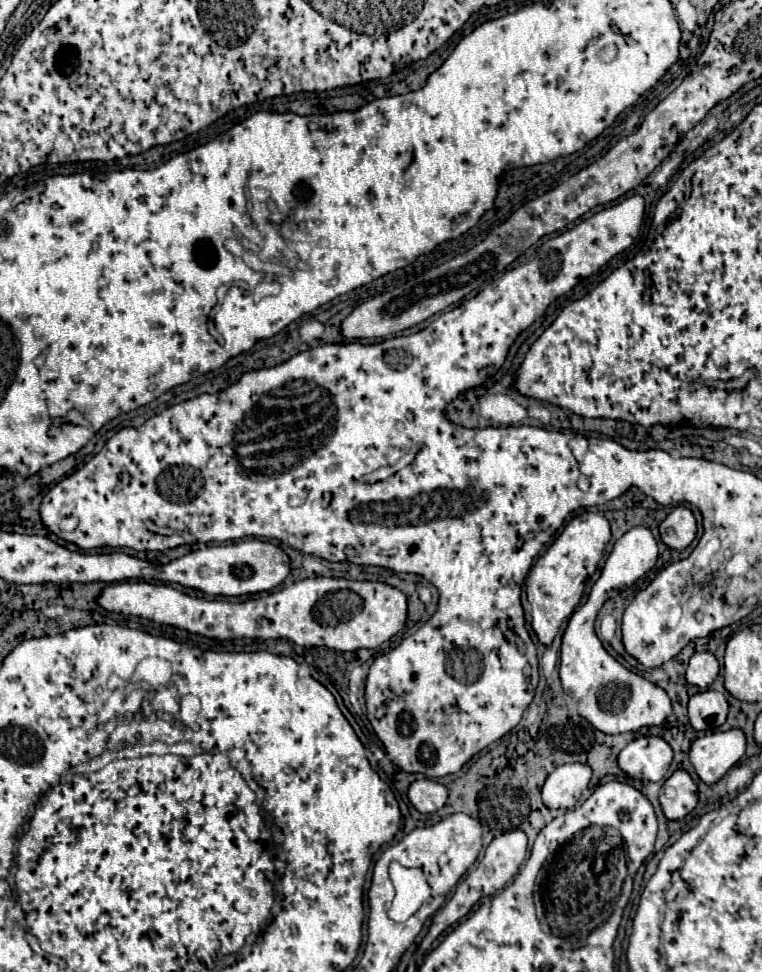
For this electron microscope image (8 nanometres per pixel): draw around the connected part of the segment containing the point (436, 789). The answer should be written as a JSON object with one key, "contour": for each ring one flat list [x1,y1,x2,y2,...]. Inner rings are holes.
{"contour":[[417,779,409,787,409,801,419,813,435,813,447,801,447,789,433,779]]}

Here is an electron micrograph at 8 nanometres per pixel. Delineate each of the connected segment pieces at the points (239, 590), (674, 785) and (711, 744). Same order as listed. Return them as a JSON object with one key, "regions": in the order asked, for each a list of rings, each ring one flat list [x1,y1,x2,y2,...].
{"regions":[[[245,539,229,545,211,545,205,549,191,551,181,559,175,559,167,565,159,565,159,575,153,575,153,579,193,587,209,595,239,597,271,591,287,575,289,575,289,557,279,545,261,539]],[[677,769,661,787,659,803,667,819,683,819,697,805,697,785,691,775]],[[741,729,719,731,699,737,691,745,691,763,707,783,717,783,745,755,745,733]]]}

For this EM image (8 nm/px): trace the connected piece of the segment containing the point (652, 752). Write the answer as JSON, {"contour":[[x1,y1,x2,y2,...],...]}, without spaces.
{"contour":[[655,735,637,737,619,753,619,767,641,781,661,781,671,765,671,745]]}

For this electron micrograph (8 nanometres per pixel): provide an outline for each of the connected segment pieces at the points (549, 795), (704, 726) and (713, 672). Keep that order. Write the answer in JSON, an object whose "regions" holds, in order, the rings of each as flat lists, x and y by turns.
{"regions":[[[569,763,557,767,543,785,543,803,549,809,571,809,577,805,581,793,591,779,591,767,583,763]],[[719,691,695,693,689,699,689,721,695,731,717,731,727,717,727,699]],[[695,653,689,659,689,667,687,667,687,683,697,685,699,689,707,689,715,677,719,673,719,661,709,653]]]}

